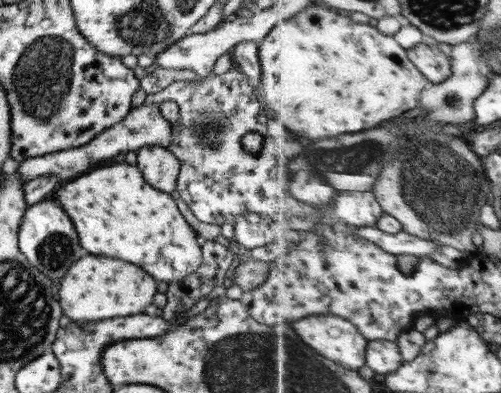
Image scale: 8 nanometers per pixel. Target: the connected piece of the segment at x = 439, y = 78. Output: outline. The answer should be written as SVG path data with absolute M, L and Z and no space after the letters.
M425 41L408 50L412 62L416 62L416 68L426 76L429 82L438 84L452 76L451 57L438 45L431 41Z

